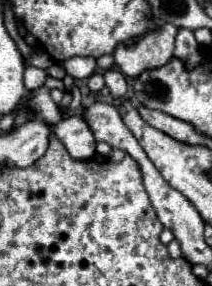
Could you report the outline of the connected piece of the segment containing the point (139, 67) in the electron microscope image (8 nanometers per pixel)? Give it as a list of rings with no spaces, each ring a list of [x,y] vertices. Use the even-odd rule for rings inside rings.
[[[162,23],[136,45],[132,45],[132,47],[118,45],[118,49],[114,53],[116,67],[128,77],[138,77],[144,71],[162,67],[174,55],[172,47],[174,47],[176,31],[178,31],[176,25]]]

